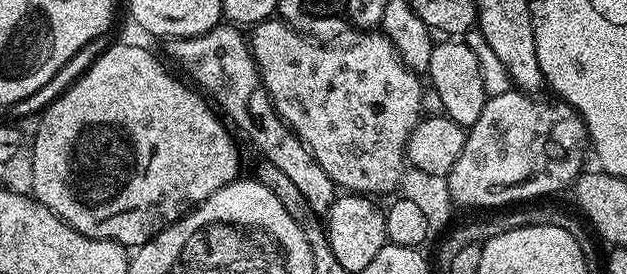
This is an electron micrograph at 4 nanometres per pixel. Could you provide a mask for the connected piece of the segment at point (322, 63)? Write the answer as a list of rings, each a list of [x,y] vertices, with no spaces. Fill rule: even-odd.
[[[281,18],[262,20],[253,25],[248,32],[250,52],[254,56],[258,73],[262,76],[262,84],[268,90],[270,100],[274,104],[275,110],[278,111],[279,118],[305,142],[308,150],[316,158],[316,162],[320,162],[324,174],[328,174],[328,178],[332,178],[335,186],[350,194],[365,194],[371,198],[378,198],[381,192],[392,191],[401,182],[402,175],[408,172],[406,143],[412,134],[412,130],[424,116],[424,111],[422,112],[422,84],[418,81],[421,80],[419,73],[413,72],[404,63],[398,51],[392,46],[392,42],[382,35],[381,31],[370,30],[359,36],[362,37],[355,44],[342,42],[337,46],[331,46],[329,43],[311,40],[309,36],[303,36],[301,32],[297,32],[293,26],[287,24]]]

